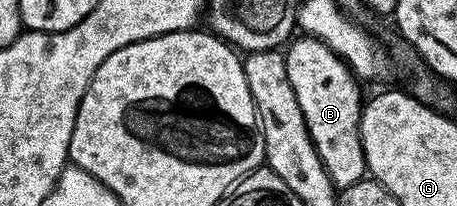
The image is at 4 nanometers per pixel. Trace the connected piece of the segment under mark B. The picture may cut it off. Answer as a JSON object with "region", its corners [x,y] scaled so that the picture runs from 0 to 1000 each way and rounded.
{"region":[[[652,175],[621,243],[621,267],[637,442],[646,442],[646,481],[654,481],[654,539],[663,539],[672,636],[716,850],[740,922],[768,908],[768,888],[786,888],[803,825],[790,689],[794,466],[783,379],[772,369],[764,316],[742,262],[687,180]]]}

